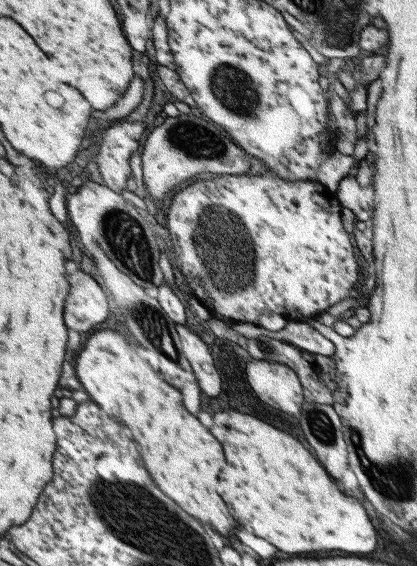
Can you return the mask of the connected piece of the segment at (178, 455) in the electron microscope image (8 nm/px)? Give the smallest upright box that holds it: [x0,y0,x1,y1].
[77,331,239,537]

